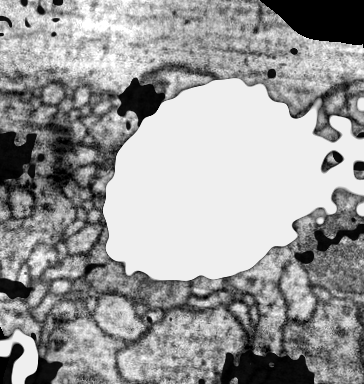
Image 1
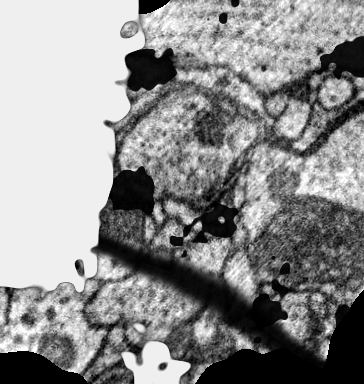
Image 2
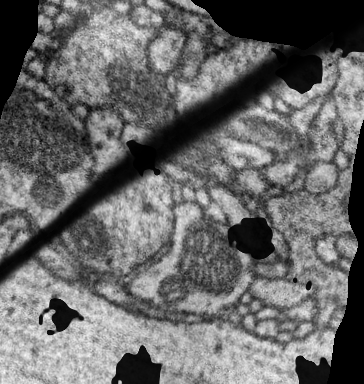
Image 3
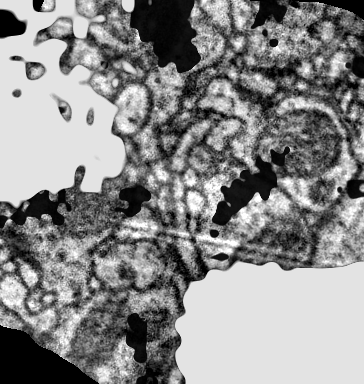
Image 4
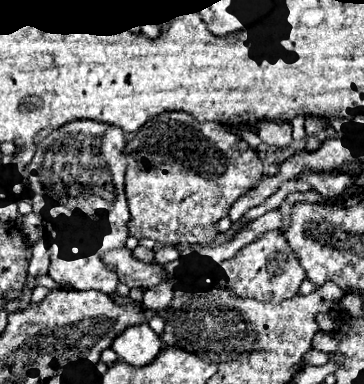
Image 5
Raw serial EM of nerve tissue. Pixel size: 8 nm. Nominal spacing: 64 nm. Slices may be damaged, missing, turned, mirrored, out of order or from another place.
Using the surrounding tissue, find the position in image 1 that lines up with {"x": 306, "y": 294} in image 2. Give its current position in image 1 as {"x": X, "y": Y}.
{"x": 355, "y": 306}

